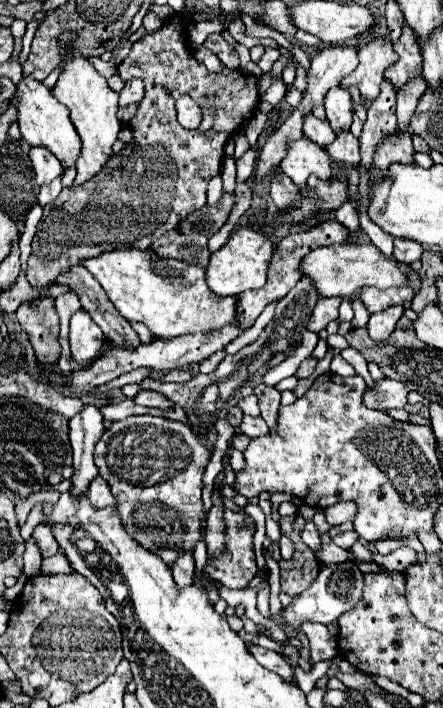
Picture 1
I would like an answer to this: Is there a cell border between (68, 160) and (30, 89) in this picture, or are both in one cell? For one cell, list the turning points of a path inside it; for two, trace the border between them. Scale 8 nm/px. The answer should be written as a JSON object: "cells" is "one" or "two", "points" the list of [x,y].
{"cells":"one","points":[[36,96]]}

